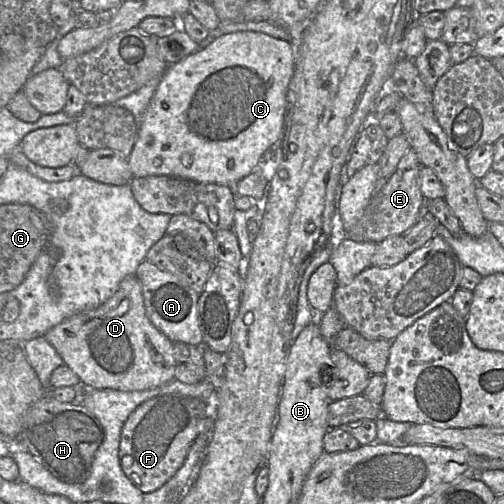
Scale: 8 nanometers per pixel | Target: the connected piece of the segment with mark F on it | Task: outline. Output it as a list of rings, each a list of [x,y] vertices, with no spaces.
[[[167,394],[142,402],[122,428],[119,460],[123,472],[142,493],[159,489],[183,465],[193,441],[201,433],[203,419],[211,414],[211,404],[199,398]]]

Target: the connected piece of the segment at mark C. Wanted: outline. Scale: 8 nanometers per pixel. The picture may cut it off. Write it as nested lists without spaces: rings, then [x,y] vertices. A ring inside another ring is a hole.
[[[236,31],[215,38],[206,47],[183,58],[177,63],[169,64],[150,101],[142,122],[138,126],[138,136],[130,155],[127,157],[133,177],[165,175],[183,178],[198,183],[215,183],[233,186],[247,176],[262,160],[262,155],[273,144],[281,141],[287,107],[287,91],[294,73],[296,48],[291,42],[273,38],[267,34],[254,31]]]

